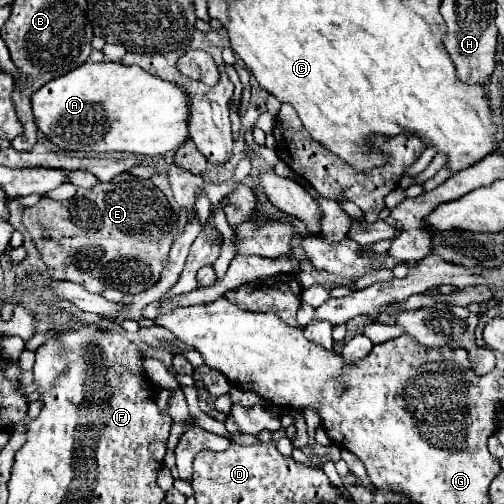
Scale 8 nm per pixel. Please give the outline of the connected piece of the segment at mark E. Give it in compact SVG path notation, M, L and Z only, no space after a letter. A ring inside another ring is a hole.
M123 175L109 183L97 183L93 189L79 187L77 195L67 201L43 197L37 205L23 209L21 221L41 253L49 277L79 283L89 293L101 295L105 289L117 289L135 295L149 289L161 275L179 217L151 179ZM39 223L49 225L51 237L41 237Z

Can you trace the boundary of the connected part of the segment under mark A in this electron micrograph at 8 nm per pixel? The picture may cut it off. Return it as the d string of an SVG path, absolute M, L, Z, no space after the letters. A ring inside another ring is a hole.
M83 63L81 67L45 83L31 97L31 109L37 129L59 149L99 155L99 153L139 153L139 155L165 155L173 153L187 139L187 117L189 97L173 83L163 81L141 67L127 67L121 63Z

